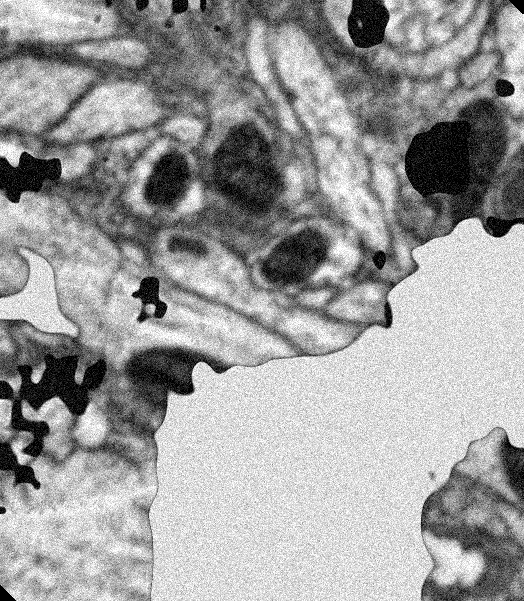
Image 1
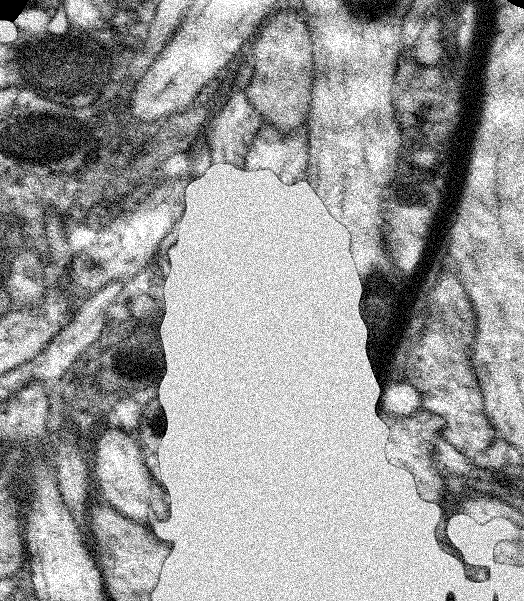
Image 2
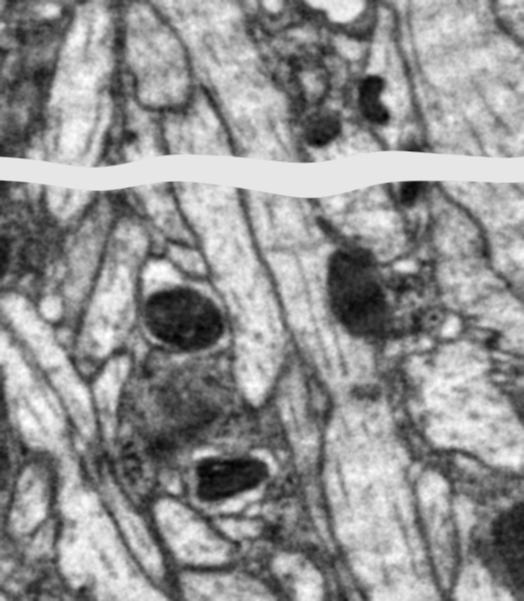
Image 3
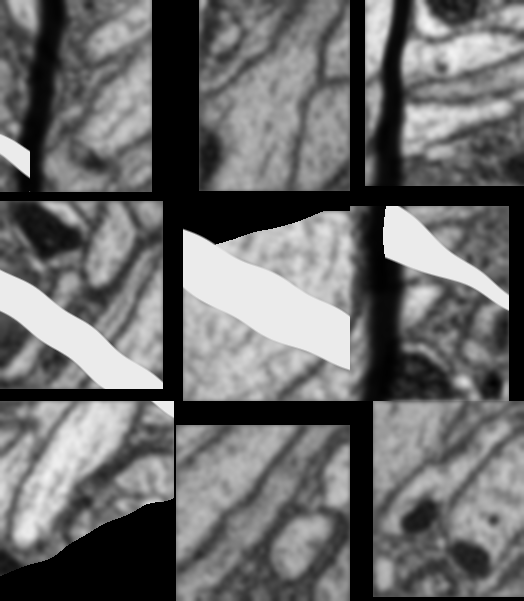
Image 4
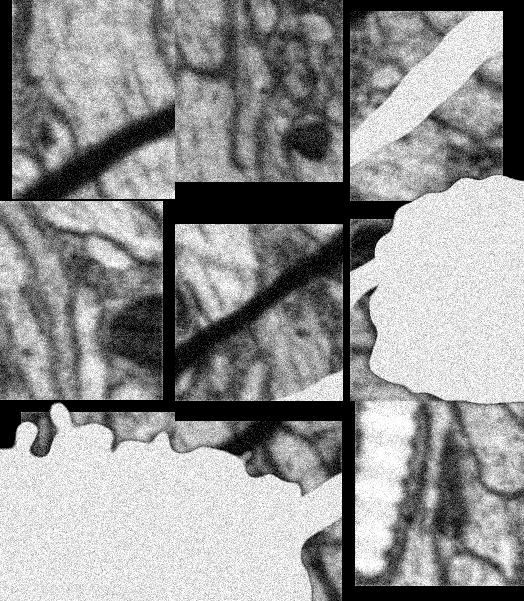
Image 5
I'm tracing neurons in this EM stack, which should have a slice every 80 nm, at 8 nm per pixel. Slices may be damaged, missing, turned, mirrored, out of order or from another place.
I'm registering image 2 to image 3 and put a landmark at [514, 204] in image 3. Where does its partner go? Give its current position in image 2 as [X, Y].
[511, 309]

